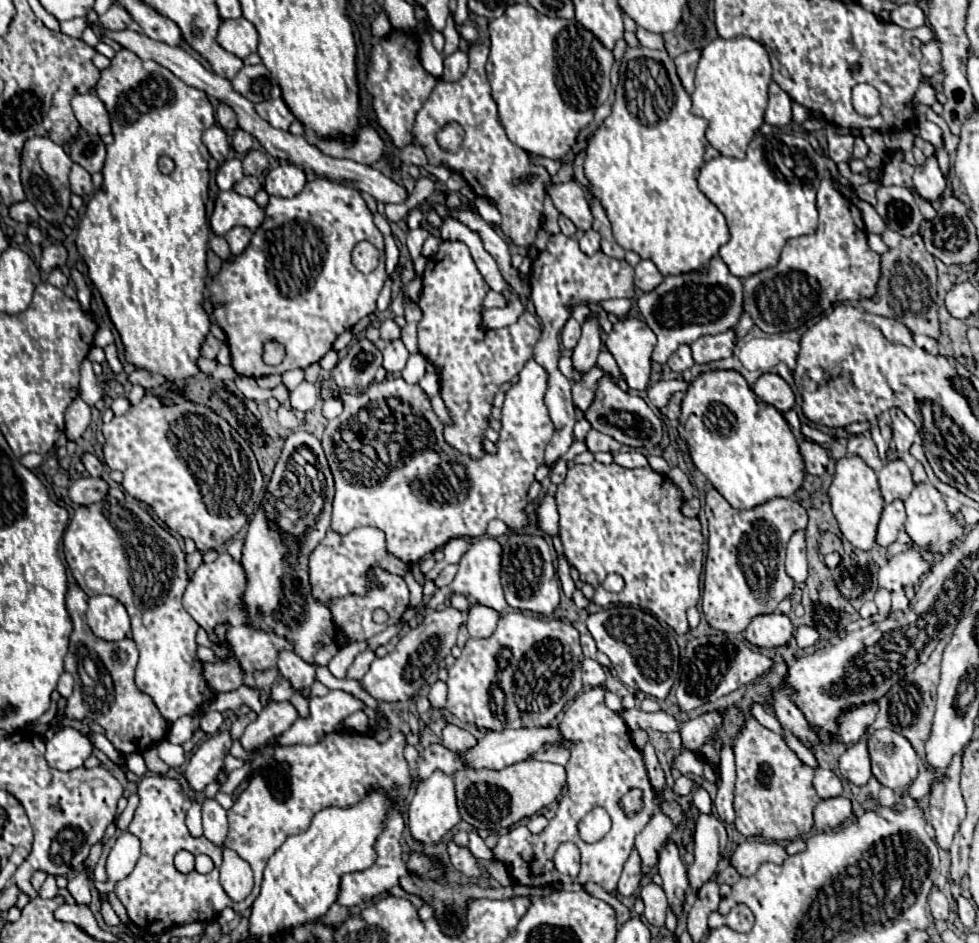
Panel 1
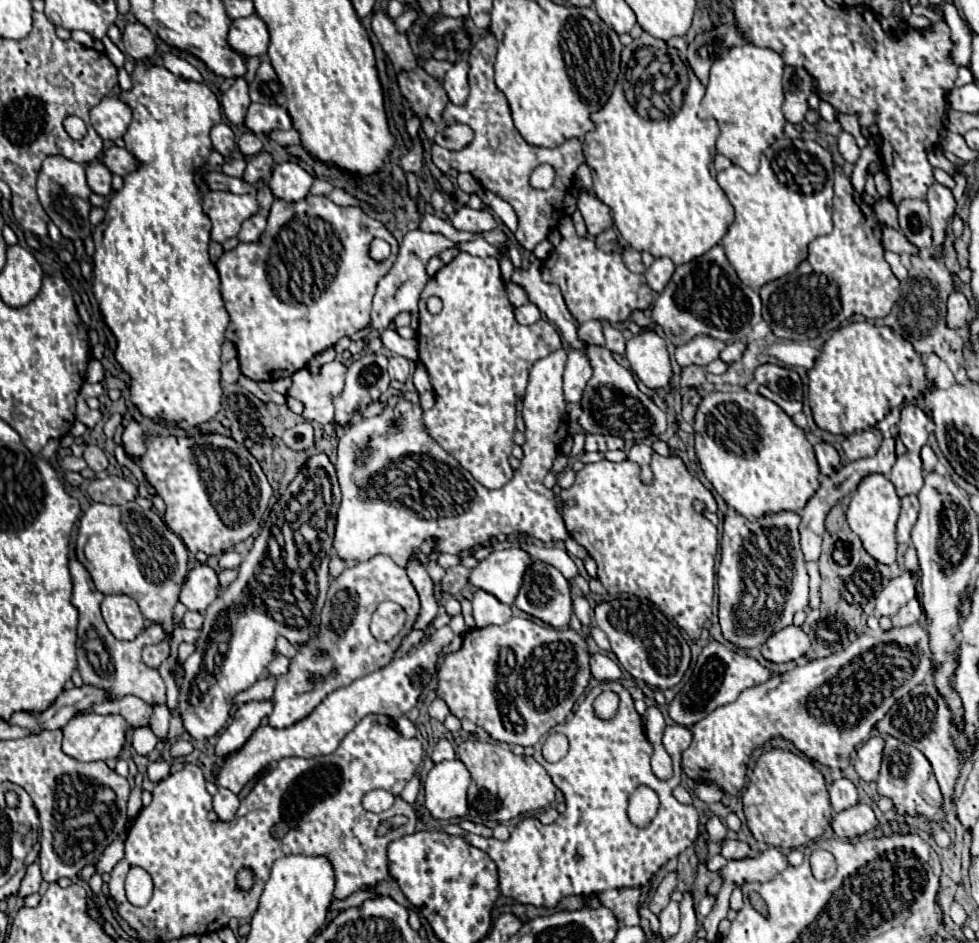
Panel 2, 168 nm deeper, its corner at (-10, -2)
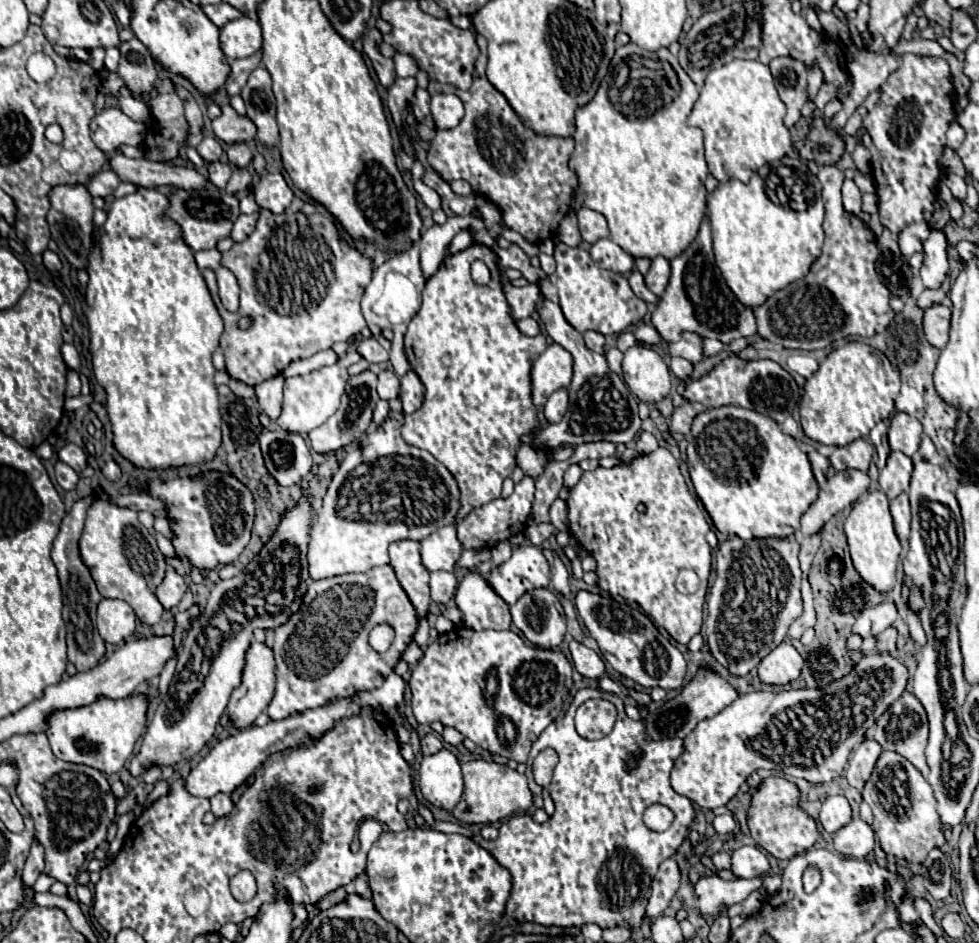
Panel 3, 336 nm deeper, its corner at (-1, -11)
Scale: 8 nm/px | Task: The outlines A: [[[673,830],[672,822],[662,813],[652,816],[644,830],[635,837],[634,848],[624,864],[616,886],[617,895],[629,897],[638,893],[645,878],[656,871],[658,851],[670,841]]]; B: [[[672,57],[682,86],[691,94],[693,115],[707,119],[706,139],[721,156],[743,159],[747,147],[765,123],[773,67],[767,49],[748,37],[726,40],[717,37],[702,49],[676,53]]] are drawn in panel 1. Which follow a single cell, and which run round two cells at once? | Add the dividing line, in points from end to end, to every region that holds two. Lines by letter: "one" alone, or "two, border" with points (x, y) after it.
A: two, border (635, 847), (640, 858), (641, 875), (644, 878)
B: two, border (701, 49), (694, 73), (694, 87), (691, 94)

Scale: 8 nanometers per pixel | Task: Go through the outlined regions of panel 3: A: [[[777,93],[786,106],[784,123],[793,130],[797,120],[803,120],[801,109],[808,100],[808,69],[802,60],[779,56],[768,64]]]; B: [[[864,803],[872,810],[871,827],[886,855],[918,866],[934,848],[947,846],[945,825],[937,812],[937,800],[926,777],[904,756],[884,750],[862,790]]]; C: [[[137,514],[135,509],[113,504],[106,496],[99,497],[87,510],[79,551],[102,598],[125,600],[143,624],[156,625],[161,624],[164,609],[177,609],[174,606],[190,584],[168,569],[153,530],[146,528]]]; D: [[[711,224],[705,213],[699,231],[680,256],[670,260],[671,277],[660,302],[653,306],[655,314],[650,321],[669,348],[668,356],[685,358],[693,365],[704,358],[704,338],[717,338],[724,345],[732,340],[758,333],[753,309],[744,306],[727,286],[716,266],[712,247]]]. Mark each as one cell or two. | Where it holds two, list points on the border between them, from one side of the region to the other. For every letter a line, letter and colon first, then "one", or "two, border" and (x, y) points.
A: one
B: one
C: two, border (168, 569), (154, 589), (156, 599), (163, 609)
D: two, border (703, 338), (694, 331), (685, 331), (678, 339), (670, 341), (666, 345)

